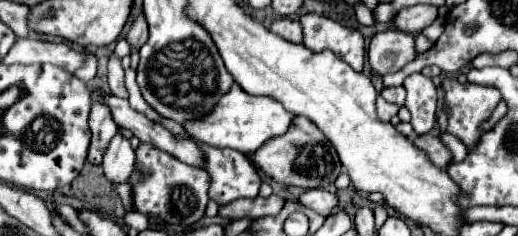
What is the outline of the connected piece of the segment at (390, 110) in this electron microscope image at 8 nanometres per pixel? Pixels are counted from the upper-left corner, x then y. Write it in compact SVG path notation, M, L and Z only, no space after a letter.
M378 96L376 106L378 106L378 116L380 116L380 120L386 120L386 122L390 122L390 118L392 118L392 116L396 116L396 114L398 114L398 110L400 110L400 106L398 106L398 104L386 102L382 96Z

